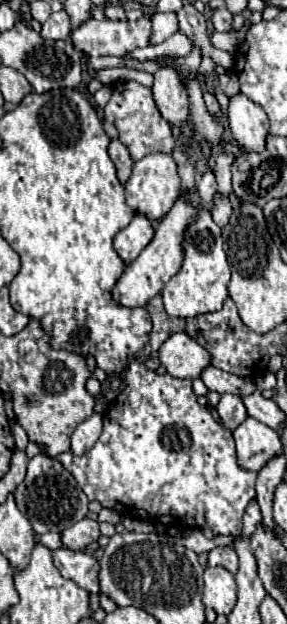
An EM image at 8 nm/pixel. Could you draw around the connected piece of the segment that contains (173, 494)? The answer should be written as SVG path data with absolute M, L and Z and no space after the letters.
M131 361L123 371L123 379L125 387L105 412L103 433L95 447L81 457L67 451L53 459L69 469L89 501L99 501L105 509L117 511L123 517L133 515L151 523L177 525L181 531L209 529L215 537L241 537L241 519L247 505L255 499L257 473L237 465L231 431L223 429L211 413L197 403L191 381L177 381L177 377L169 377L169 373L159 375L149 371L143 361Z

